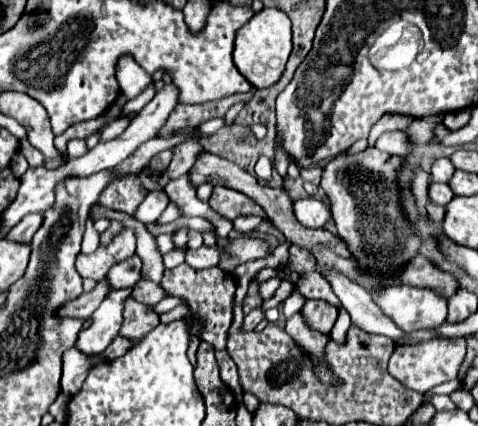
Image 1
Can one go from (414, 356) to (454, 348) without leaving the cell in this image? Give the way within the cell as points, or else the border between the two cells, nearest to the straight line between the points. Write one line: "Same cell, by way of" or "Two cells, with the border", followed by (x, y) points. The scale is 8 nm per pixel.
Same cell, by way of (434, 363)

